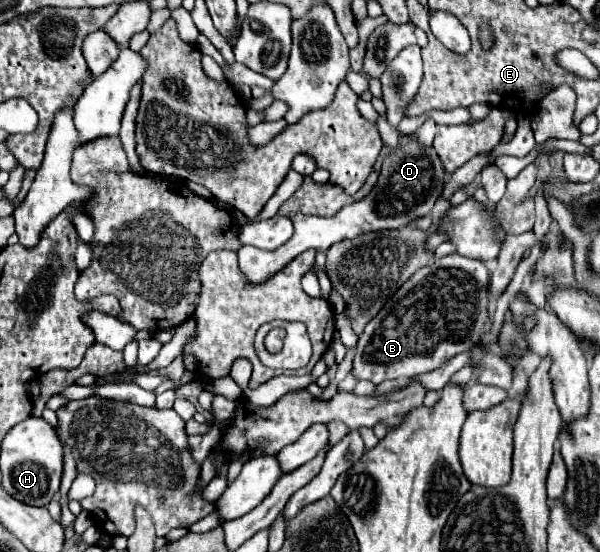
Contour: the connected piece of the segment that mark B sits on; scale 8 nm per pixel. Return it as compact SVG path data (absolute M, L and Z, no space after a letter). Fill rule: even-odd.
M459 253L445 255L435 259L431 265L423 267L423 297L421 287L421 275L413 275L389 301L387 305L377 313L375 319L369 321L365 331L359 335L355 357L353 357L353 377L357 381L367 379L375 385L379 385L385 379L399 379L399 377L413 377L419 373L427 373L433 369L439 369L445 361L453 359L459 353L469 351L471 353L471 365L477 369L477 381L483 385L495 385L501 389L511 387L513 379L513 367L503 361L501 357L493 355L489 349L483 349L485 335L491 331L491 319L489 319L489 269L483 261L475 261L469 257L459 257Z

